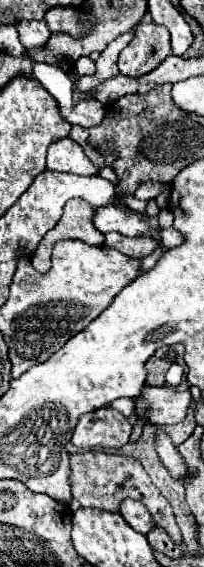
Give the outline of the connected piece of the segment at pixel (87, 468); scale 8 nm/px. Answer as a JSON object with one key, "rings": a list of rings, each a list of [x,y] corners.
{"rings":[[[88,450],[88,452],[74,452],[70,454],[70,486],[72,486],[72,498],[78,500],[86,508],[98,508],[108,512],[118,512],[120,504],[124,500],[136,500],[142,502],[148,512],[152,514],[154,522],[162,526],[174,542],[180,544],[182,536],[178,530],[178,524],[174,520],[170,502],[160,494],[160,490],[152,484],[150,476],[142,468],[140,460],[134,456],[124,454],[112,454],[102,450]]]}

